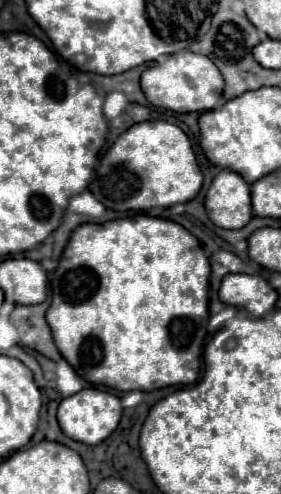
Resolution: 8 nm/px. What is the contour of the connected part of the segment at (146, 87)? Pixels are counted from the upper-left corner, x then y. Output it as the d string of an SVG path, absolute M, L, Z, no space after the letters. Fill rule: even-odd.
M180 51L172 57L168 57L164 63L156 63L156 65L148 67L142 73L140 85L142 85L146 99L154 107L170 109L176 113L190 113L190 111L214 109L222 95L224 79L222 79L218 67L206 55L198 55L192 51Z

